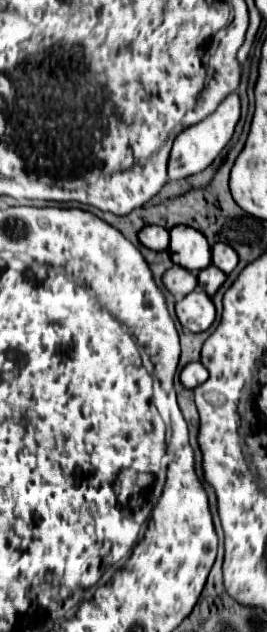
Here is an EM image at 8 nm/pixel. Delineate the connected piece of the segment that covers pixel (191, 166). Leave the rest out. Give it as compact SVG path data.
M236 93L228 95L220 107L208 115L204 121L184 129L176 139L174 139L174 147L170 153L170 161L168 161L168 177L170 181L178 181L178 179L186 179L190 175L196 175L200 171L204 171L206 167L210 167L214 163L214 159L220 155L220 151L230 143L236 123L240 119L240 99Z

